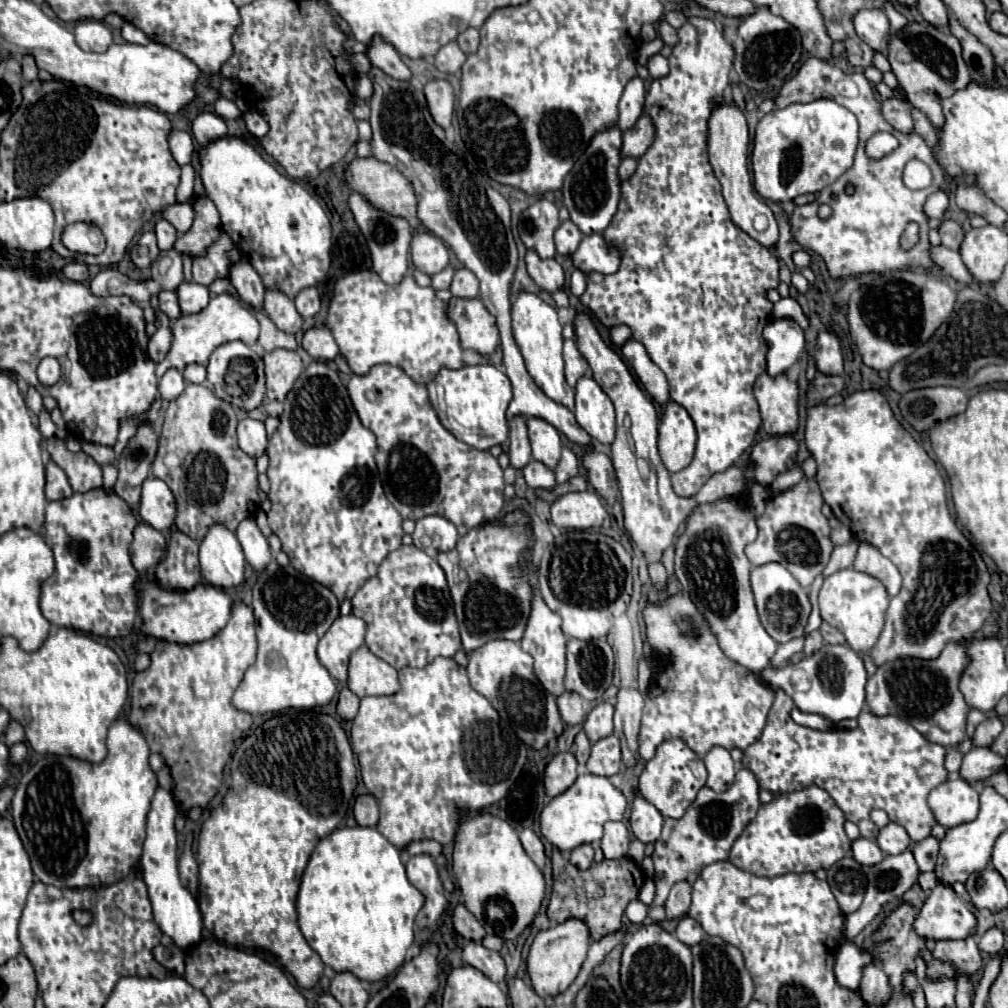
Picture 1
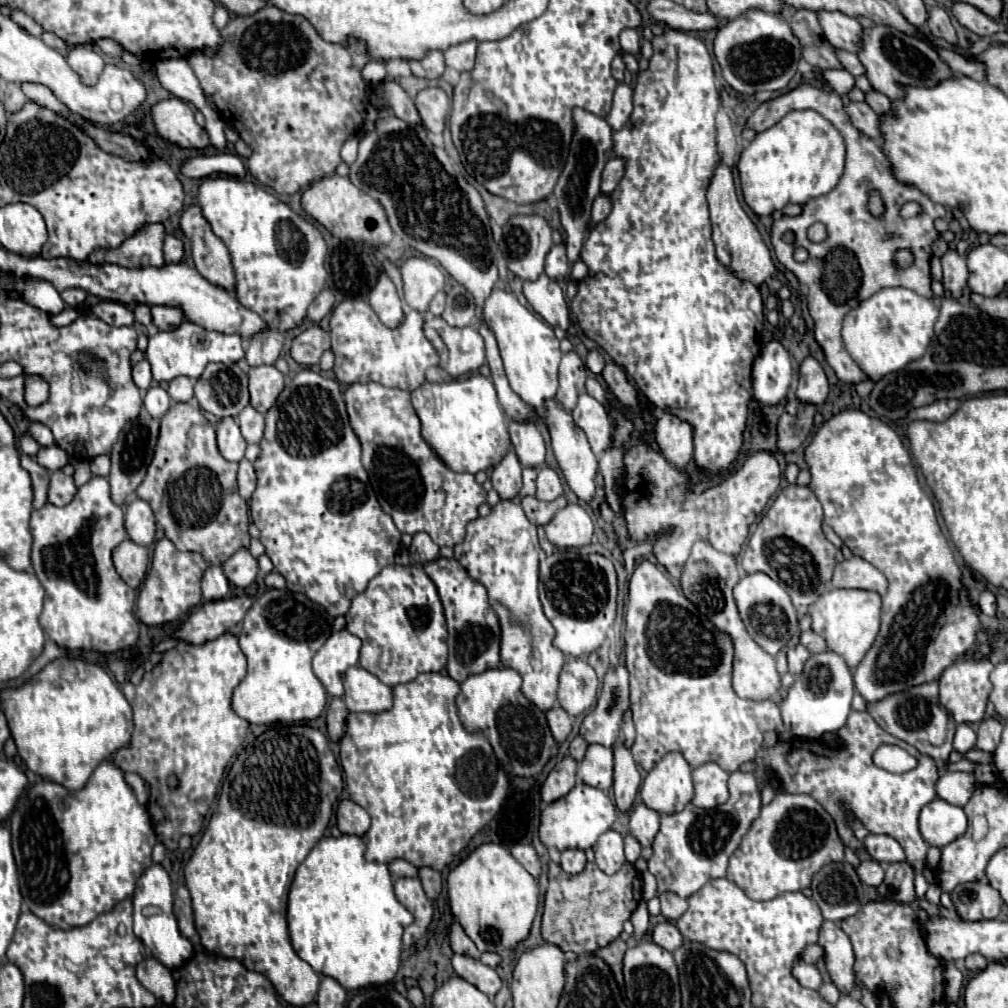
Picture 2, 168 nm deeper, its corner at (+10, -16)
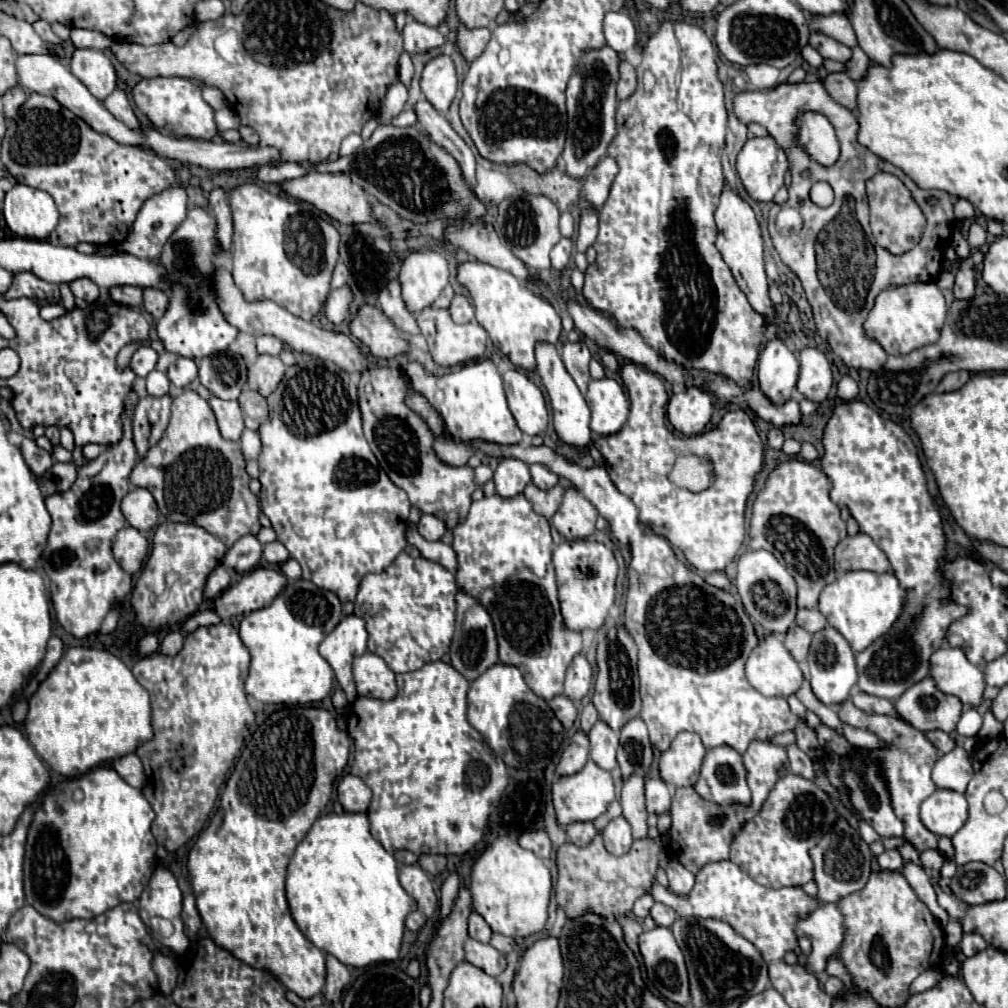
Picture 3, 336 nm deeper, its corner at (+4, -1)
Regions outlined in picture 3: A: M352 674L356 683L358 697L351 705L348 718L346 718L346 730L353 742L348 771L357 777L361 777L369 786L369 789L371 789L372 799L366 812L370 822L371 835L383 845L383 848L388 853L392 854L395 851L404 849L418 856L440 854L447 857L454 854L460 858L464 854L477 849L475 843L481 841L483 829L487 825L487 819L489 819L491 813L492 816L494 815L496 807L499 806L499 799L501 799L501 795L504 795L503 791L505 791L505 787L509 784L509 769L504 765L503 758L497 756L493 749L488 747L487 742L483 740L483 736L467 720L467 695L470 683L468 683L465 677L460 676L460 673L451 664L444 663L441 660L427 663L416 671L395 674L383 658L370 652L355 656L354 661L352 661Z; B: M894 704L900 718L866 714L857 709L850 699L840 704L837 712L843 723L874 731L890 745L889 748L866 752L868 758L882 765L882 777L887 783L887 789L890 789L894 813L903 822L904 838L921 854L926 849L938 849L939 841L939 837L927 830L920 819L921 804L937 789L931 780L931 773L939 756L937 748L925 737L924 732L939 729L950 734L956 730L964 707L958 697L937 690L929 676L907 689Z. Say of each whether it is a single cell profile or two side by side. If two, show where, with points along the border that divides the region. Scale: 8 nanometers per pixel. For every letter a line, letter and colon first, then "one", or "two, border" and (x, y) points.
A: two, border (396, 674), (397, 692), (393, 698), (383, 700), (381, 698), (358, 696)
B: two, border (899, 718), (902, 718), (923, 732)

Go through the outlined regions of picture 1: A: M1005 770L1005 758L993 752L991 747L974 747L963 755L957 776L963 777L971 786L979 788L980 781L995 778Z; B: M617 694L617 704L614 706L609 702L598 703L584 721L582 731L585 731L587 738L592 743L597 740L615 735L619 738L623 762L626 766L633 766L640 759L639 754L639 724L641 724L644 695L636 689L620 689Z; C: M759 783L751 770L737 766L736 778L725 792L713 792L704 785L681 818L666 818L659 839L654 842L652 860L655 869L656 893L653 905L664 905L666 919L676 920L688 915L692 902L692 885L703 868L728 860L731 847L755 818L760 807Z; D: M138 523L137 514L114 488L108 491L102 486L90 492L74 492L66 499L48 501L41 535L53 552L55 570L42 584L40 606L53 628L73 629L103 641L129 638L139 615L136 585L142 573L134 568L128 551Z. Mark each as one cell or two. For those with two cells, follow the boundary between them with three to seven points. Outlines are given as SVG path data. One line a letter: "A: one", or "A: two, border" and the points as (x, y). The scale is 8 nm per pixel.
A: one
B: two, border (614, 706), (613, 720), (612, 734)
C: two, border (691, 885), (686, 880), (678, 880), (670, 888), (663, 902), (664, 904)
D: one

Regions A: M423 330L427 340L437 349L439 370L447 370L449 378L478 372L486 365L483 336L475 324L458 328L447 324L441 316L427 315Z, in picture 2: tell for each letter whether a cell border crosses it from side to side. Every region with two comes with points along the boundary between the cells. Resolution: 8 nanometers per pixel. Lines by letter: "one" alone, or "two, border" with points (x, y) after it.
A: one

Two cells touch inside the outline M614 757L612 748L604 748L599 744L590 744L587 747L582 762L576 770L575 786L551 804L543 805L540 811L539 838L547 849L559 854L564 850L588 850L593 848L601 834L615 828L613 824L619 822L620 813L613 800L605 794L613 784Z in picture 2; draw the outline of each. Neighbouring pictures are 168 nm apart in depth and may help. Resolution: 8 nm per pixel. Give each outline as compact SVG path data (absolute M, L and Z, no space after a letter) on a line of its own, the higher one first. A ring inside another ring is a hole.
M599 744L587 747L582 762L578 764L576 779L607 792L613 784L614 757L612 748L604 748Z
M577 780L575 786L566 796L562 796L551 804L543 805L541 808L539 838L550 851L557 848L557 854L569 849L583 851L588 848L592 849L601 834L615 828L613 822L616 824L619 822L617 815L620 816L620 813L616 804L613 804L613 800L603 790L587 786Z

